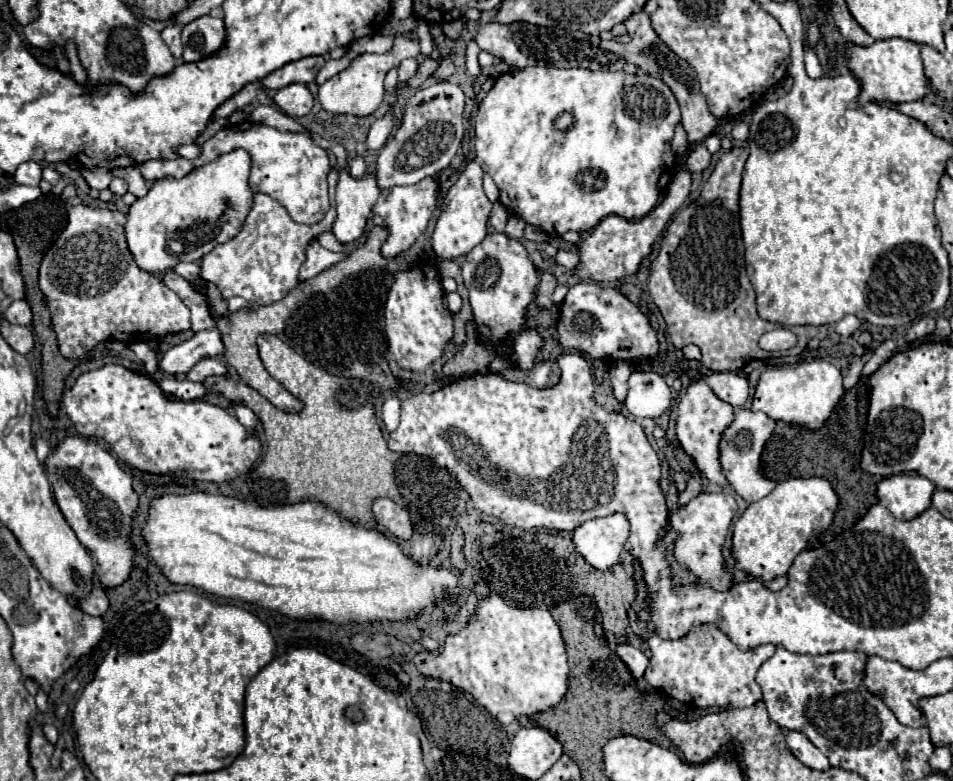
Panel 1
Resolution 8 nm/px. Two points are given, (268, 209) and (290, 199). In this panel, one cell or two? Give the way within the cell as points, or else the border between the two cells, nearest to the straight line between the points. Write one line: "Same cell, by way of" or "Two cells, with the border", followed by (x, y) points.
Two cells, with the border (255, 193), (268, 194), (268, 196), (280, 202), (296, 222), (301, 222), (302, 224), (317, 224), (320, 220), (324, 219), (329, 209)

